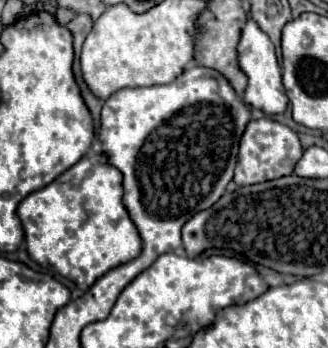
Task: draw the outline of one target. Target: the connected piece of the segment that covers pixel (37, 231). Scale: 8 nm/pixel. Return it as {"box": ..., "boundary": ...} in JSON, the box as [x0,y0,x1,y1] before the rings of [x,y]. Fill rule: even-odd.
{"box":[17,154,141,292],"boundary":[[[89,154],[83,156],[75,166],[71,166],[45,188],[31,192],[17,208],[17,216],[23,226],[25,244],[31,260],[35,260],[43,268],[51,266],[57,274],[71,280],[79,290],[85,292],[99,276],[103,276],[103,272],[109,272],[111,268],[139,256],[141,238],[121,202],[121,180],[121,172],[115,166],[107,164],[107,158],[103,154]]]}

